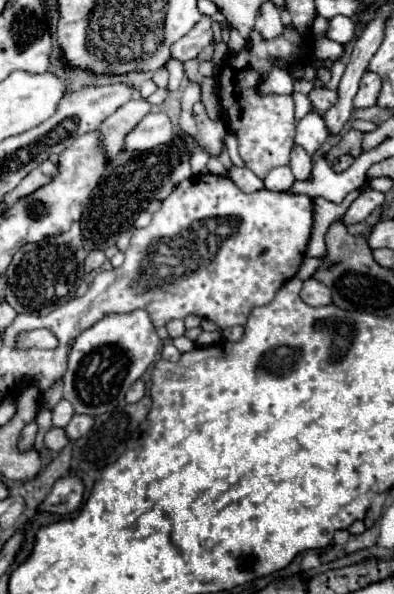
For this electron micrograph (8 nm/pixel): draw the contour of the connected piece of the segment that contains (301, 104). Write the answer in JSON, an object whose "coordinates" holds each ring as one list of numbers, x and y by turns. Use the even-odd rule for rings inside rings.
{"coordinates":[[299,92,293,94,293,100,295,100,295,118,299,122,311,110,311,104,309,104,309,98,303,96,303,94,299,94]]}

